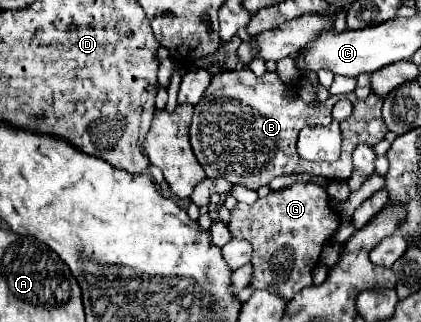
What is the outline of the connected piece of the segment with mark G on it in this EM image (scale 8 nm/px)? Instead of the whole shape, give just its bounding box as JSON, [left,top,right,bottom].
[229,183,339,301]

